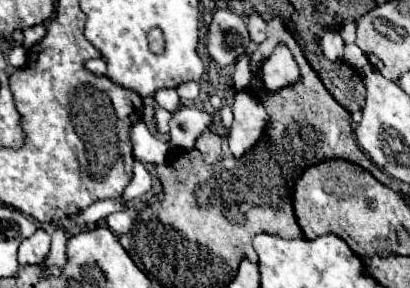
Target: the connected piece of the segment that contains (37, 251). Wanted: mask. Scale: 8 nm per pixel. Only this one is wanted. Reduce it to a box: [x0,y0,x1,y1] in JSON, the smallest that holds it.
[18,229,50,265]

